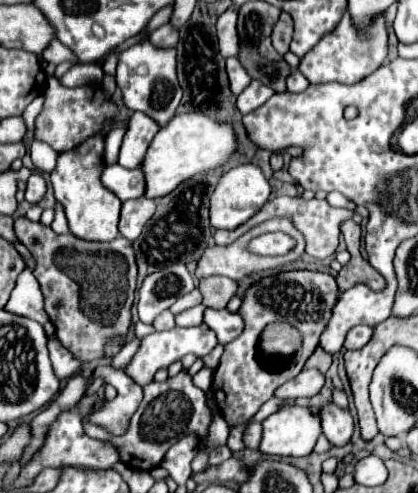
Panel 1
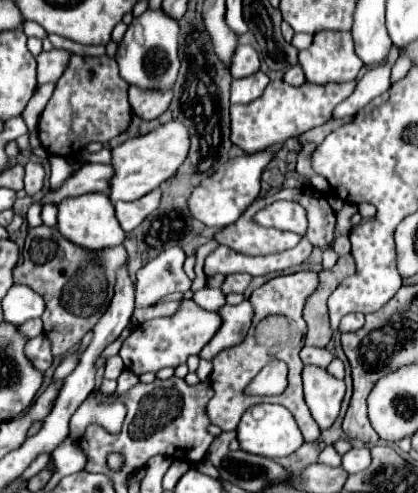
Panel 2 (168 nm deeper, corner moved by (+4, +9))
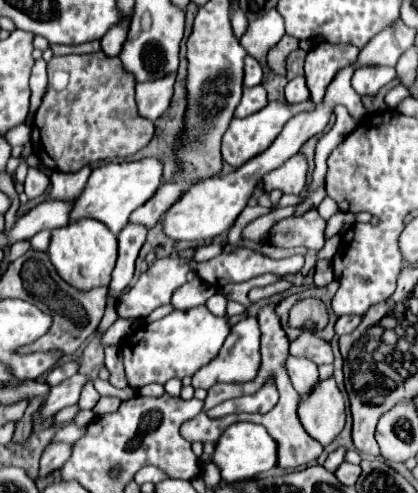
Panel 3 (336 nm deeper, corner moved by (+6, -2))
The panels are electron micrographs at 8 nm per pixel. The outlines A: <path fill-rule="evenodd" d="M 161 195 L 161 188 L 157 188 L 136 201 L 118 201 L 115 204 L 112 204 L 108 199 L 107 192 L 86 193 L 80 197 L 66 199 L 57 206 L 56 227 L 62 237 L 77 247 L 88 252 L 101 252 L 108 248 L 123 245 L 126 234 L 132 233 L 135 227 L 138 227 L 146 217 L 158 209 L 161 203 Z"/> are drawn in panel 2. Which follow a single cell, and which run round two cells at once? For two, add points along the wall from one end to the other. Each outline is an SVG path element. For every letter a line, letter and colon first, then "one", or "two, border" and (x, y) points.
A: two, border (115, 204), (115, 218), (119, 226), (126, 233)

